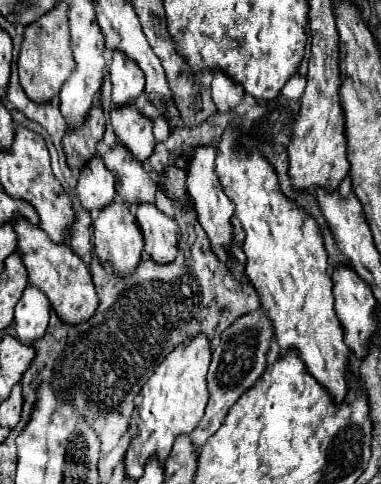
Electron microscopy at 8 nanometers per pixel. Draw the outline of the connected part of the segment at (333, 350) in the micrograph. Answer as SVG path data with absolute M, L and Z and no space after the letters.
M229 127L223 133L223 141L219 145L217 153L217 175L223 185L223 191L227 197L235 203L235 215L241 219L245 227L245 243L243 251L247 255L245 275L249 283L255 287L261 307L267 311L273 323L273 335L279 343L281 351L295 349L299 359L303 361L307 373L311 373L333 397L335 403L343 403L347 391L349 391L349 357L351 351L343 341L343 325L339 323L335 309L333 309L333 281L329 275L329 263L327 263L327 251L323 247L323 237L317 221L307 215L301 207L293 205L279 189L277 175L273 167L259 155L251 153L245 155L237 147L237 135L235 129Z

